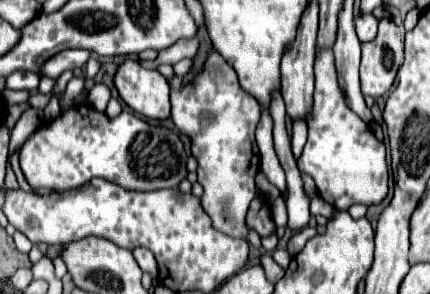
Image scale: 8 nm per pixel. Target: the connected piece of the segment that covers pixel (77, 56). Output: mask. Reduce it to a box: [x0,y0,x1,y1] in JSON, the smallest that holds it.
[41,49,91,79]

